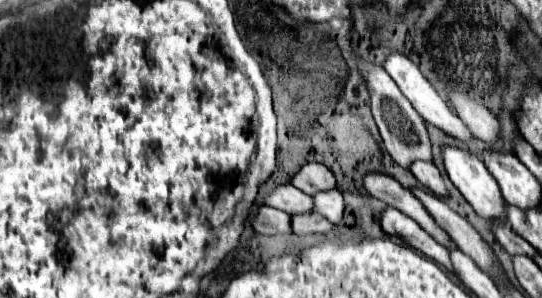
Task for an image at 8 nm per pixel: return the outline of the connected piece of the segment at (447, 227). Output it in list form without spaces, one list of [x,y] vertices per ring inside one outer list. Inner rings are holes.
[[[410,188],[410,192],[424,204],[424,208],[436,220],[436,224],[456,244],[462,244],[462,248],[466,248],[466,252],[470,252],[470,256],[474,256],[474,260],[478,260],[478,266],[486,268],[486,272],[490,272],[490,276],[494,278],[494,268],[490,268],[492,248],[482,240],[482,236],[436,194],[432,194],[428,190],[420,190],[420,188]]]

